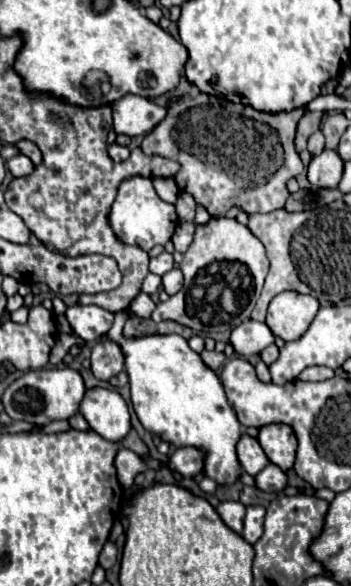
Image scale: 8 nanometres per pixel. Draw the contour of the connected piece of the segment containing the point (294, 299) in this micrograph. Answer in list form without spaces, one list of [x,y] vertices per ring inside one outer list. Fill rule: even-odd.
[[[282,292],[268,306],[266,326],[274,336],[286,342],[298,340],[308,330],[318,308],[320,306],[314,296],[300,292]]]

